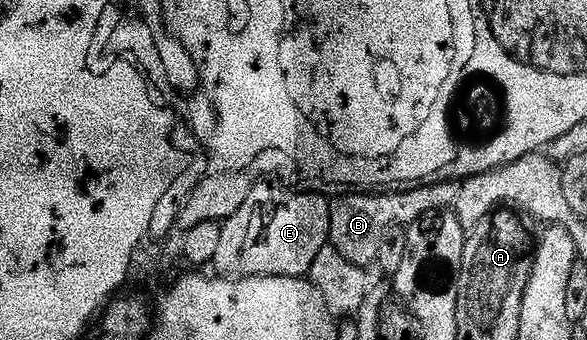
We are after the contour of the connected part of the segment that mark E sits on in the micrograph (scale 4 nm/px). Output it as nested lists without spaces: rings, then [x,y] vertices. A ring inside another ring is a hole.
[[[257,182],[254,186],[254,190],[251,191],[250,196],[245,200],[240,200],[237,203],[237,212],[232,214],[231,217],[225,219],[221,223],[221,237],[219,239],[218,252],[214,255],[212,264],[215,271],[219,273],[221,277],[249,277],[249,276],[295,276],[295,277],[307,277],[312,271],[314,266],[314,258],[318,258],[318,250],[329,247],[330,244],[330,218],[332,217],[332,204],[330,203],[327,195],[319,192],[305,191],[305,190],[286,190],[283,193],[280,192],[268,192],[263,182]]]

